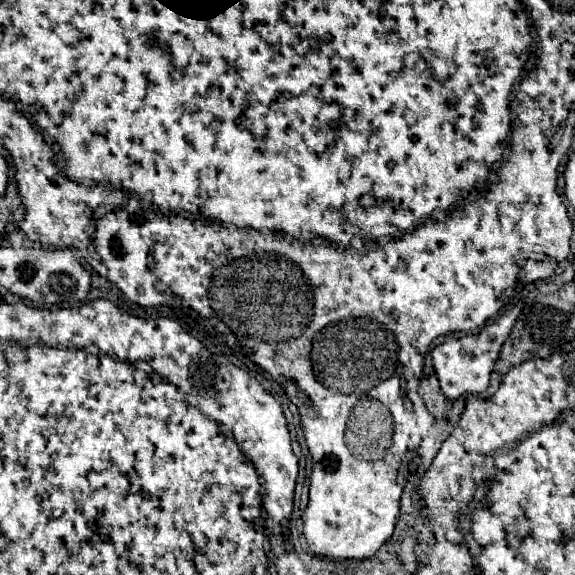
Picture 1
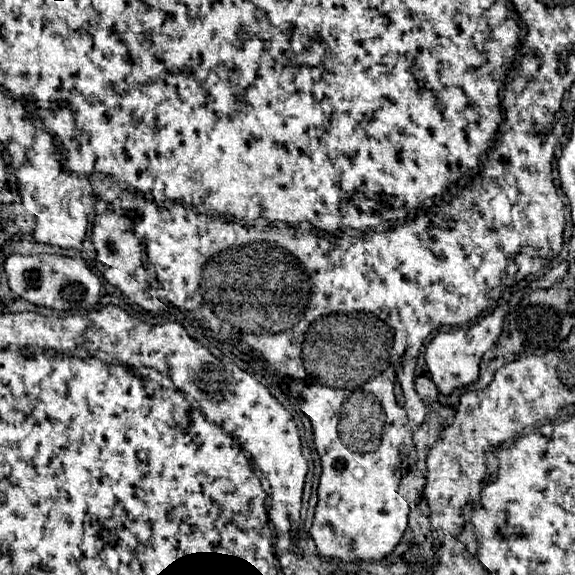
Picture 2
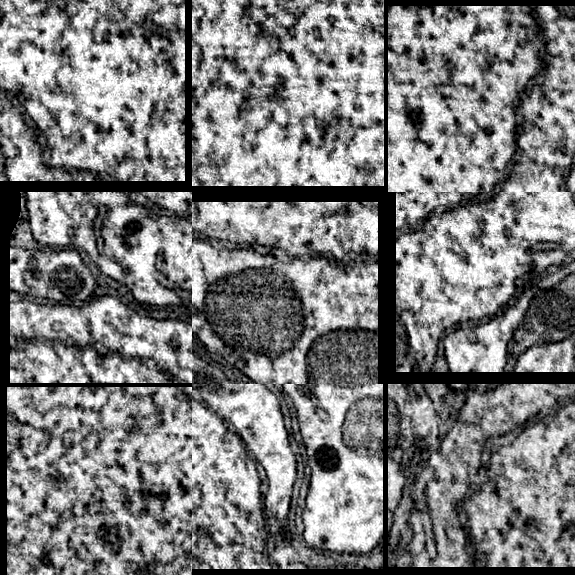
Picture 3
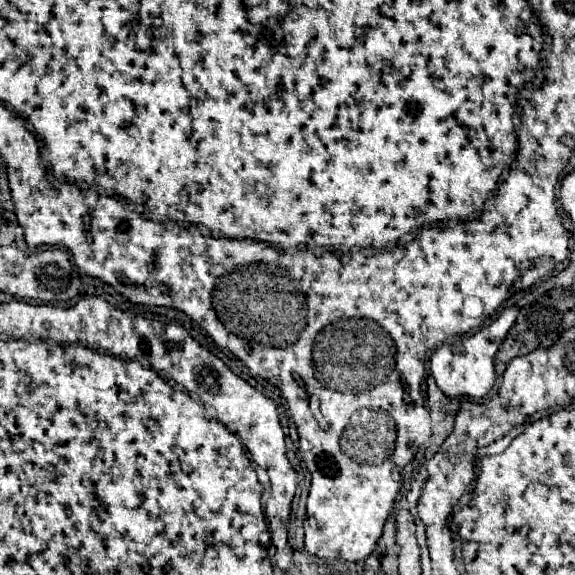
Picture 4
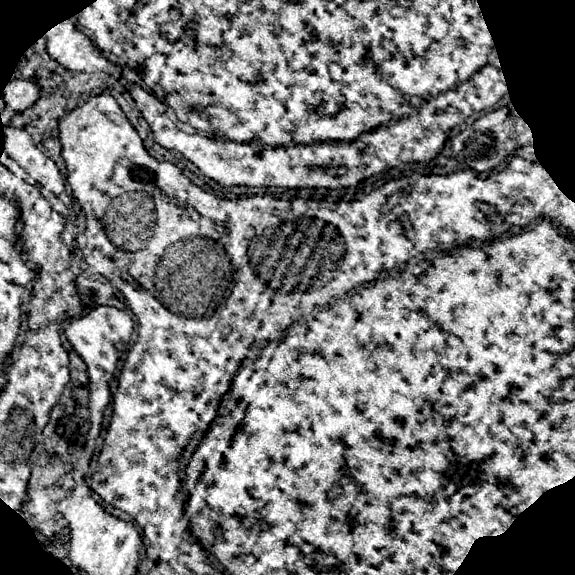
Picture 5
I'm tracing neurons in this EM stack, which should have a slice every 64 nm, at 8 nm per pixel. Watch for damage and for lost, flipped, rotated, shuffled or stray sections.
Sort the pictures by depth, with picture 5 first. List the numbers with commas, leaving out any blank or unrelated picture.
5, 4, 3, 1, 2

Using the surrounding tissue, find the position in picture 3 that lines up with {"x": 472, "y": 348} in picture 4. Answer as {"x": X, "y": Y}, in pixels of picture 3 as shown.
{"x": 484, "y": 336}

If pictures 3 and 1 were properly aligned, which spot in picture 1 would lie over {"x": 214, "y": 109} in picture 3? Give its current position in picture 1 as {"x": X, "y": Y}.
{"x": 214, "y": 115}

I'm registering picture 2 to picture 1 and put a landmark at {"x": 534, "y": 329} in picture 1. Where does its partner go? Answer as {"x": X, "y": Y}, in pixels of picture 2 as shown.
{"x": 527, "y": 323}

